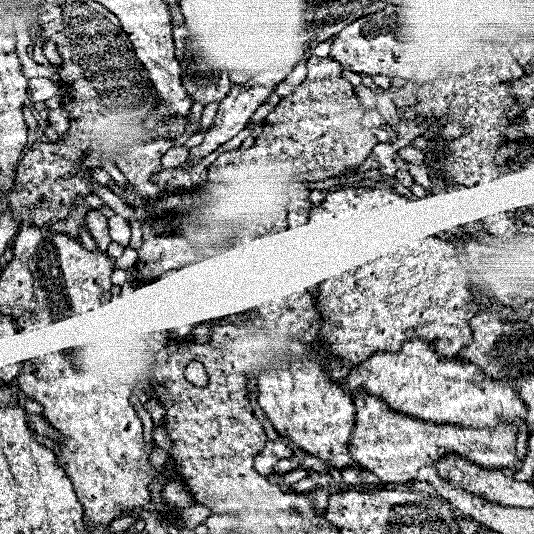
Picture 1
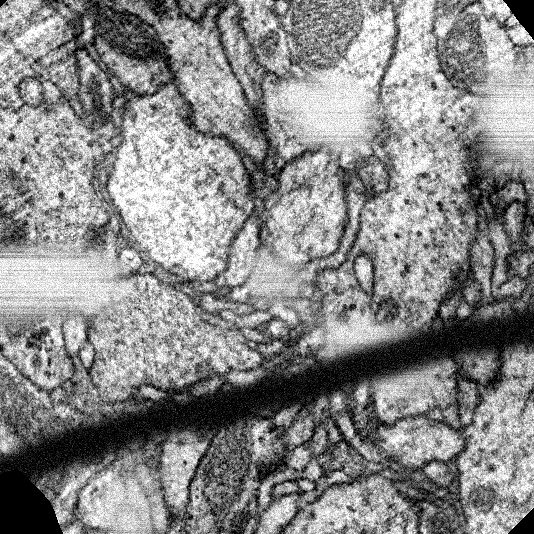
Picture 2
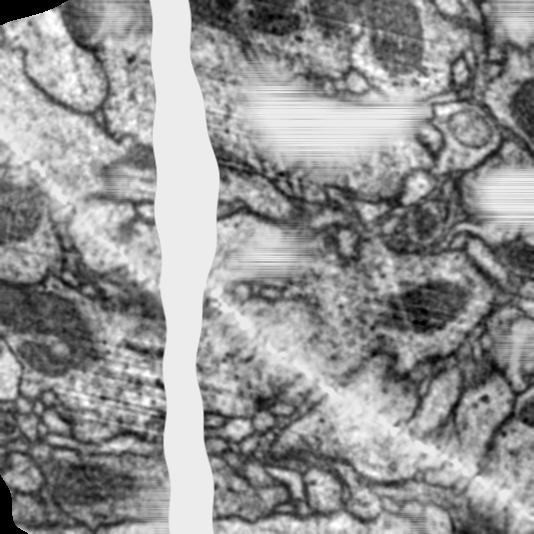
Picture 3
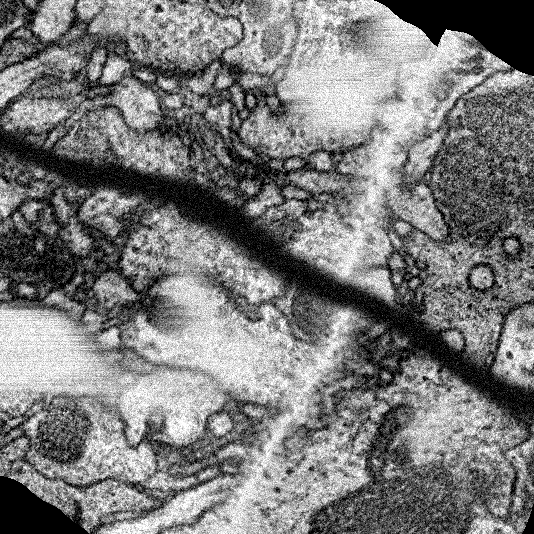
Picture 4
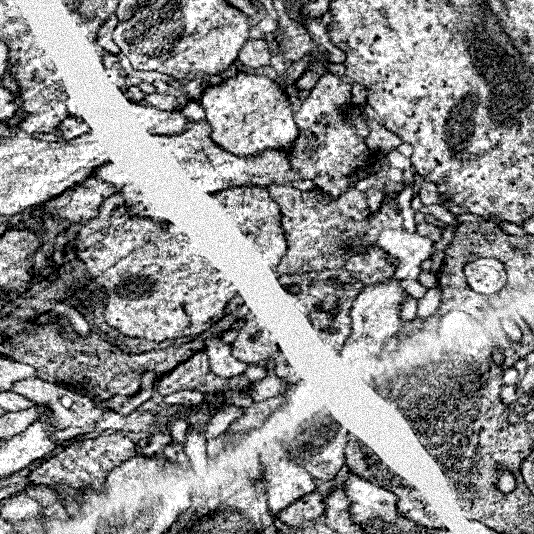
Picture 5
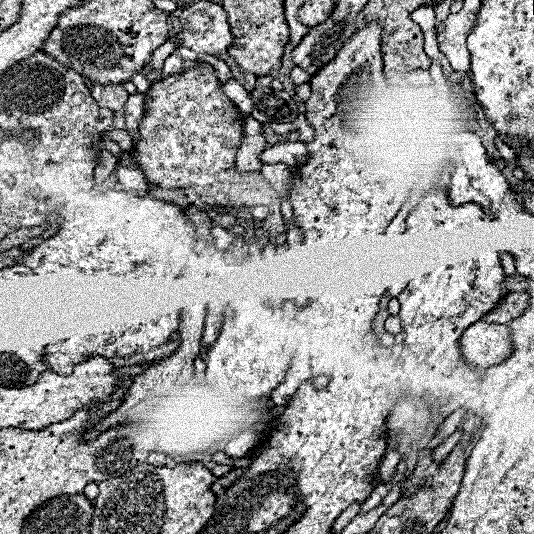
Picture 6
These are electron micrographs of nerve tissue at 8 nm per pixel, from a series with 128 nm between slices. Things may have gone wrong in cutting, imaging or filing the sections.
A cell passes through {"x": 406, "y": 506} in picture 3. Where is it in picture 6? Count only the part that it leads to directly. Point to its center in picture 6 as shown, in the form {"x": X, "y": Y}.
{"x": 476, "y": 179}

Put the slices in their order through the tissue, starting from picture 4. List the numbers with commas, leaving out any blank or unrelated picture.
4, 5, 1, 2, 6, 3

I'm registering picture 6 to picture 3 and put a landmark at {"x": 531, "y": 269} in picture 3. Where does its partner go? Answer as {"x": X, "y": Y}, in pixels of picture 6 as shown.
{"x": 353, "y": 20}

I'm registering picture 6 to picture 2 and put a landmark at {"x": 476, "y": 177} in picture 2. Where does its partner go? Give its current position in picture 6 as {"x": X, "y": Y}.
{"x": 340, "y": 519}

